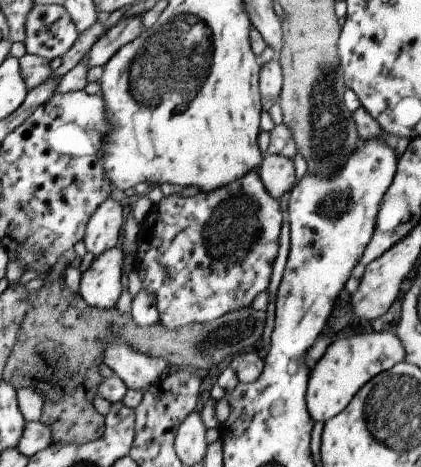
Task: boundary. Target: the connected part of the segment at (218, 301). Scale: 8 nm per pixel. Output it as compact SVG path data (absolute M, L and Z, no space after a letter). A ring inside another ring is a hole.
M248 171L236 181L210 193L198 192L192 197L182 197L178 192L179 189L176 189L174 193L162 197L144 215L139 224L132 258L132 269L140 279L141 290L154 299L159 317L157 324L175 332L180 327L212 322L226 313L248 307L256 295L265 292L282 223L279 201L268 195L257 171ZM262 239L268 245L256 247L256 243Z

